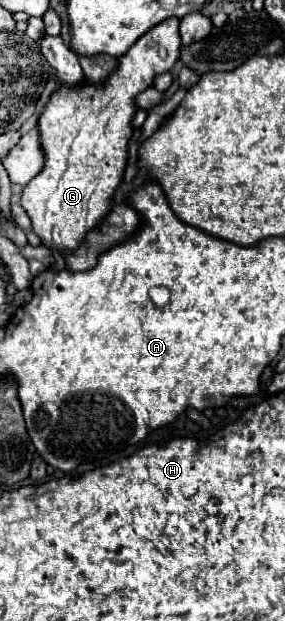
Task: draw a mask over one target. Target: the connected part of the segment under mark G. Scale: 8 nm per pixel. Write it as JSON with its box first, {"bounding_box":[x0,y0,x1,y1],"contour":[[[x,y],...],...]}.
{"bounding_box":[21,18,179,250],"contour":[[[179,18],[163,20],[161,24],[151,28],[151,32],[143,34],[139,38],[139,44],[133,44],[127,56],[119,58],[121,70],[111,76],[111,84],[107,84],[107,88],[95,88],[95,84],[87,82],[83,88],[59,88],[51,94],[51,100],[37,124],[41,130],[41,144],[47,154],[47,164],[43,166],[43,172],[39,172],[39,176],[35,176],[23,188],[21,194],[21,206],[33,222],[33,232],[41,236],[47,248],[75,250],[79,246],[79,240],[83,240],[91,226],[95,226],[109,212],[109,202],[125,172],[127,144],[133,134],[131,120],[137,110],[135,96],[151,86],[155,74],[169,72],[175,66],[179,58],[179,48]]]}

